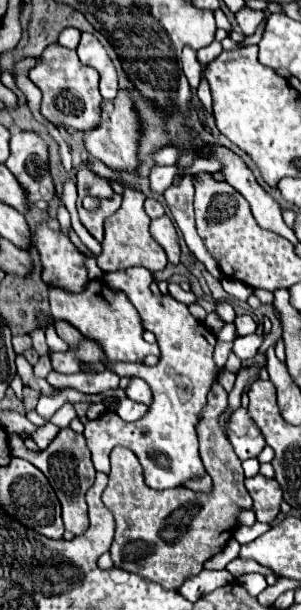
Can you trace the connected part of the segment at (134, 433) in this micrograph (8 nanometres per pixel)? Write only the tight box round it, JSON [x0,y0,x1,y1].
[84,268,216,490]

